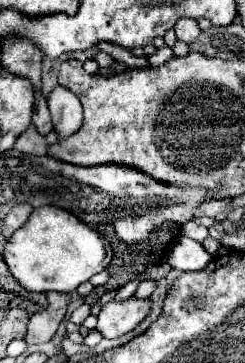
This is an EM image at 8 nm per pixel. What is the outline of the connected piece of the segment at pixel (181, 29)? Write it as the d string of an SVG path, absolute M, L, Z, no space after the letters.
M178 19L174 31L176 31L176 37L180 41L188 43L188 45L192 45L200 37L200 33L202 33L200 27L198 27L198 23L194 19Z

